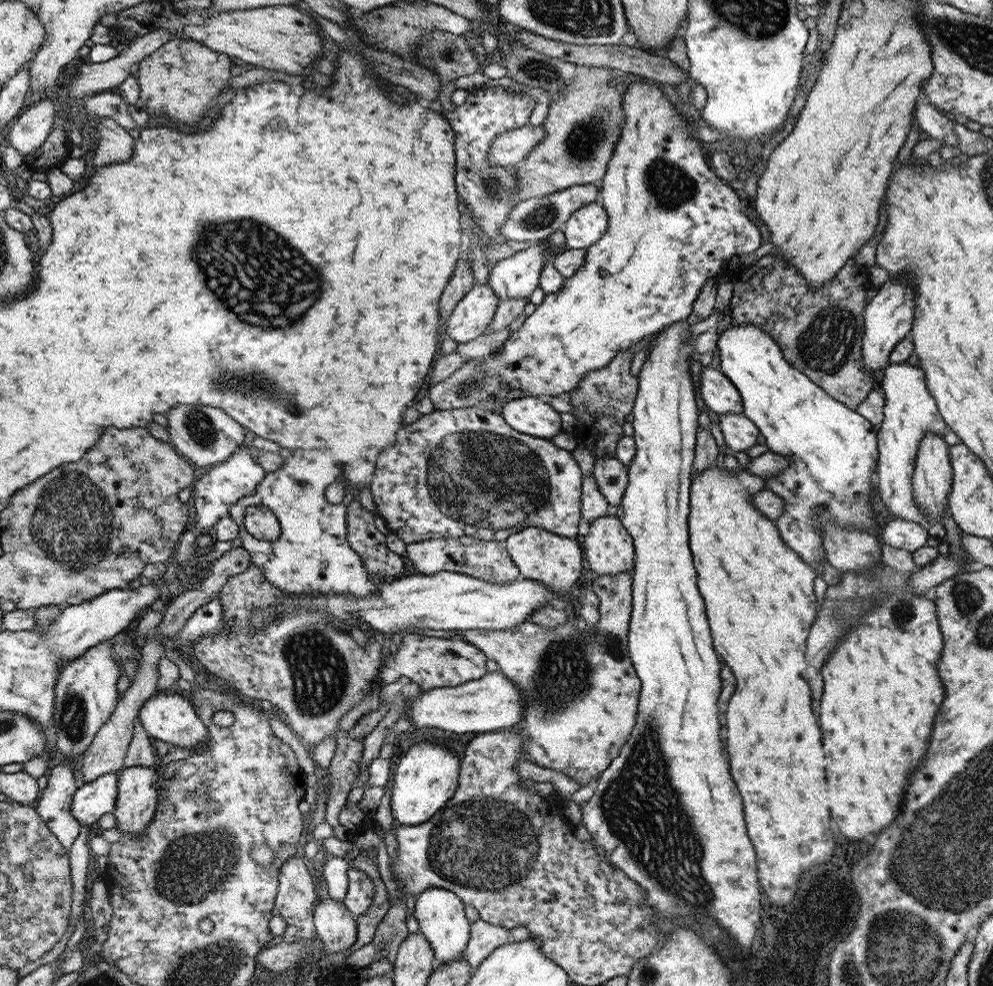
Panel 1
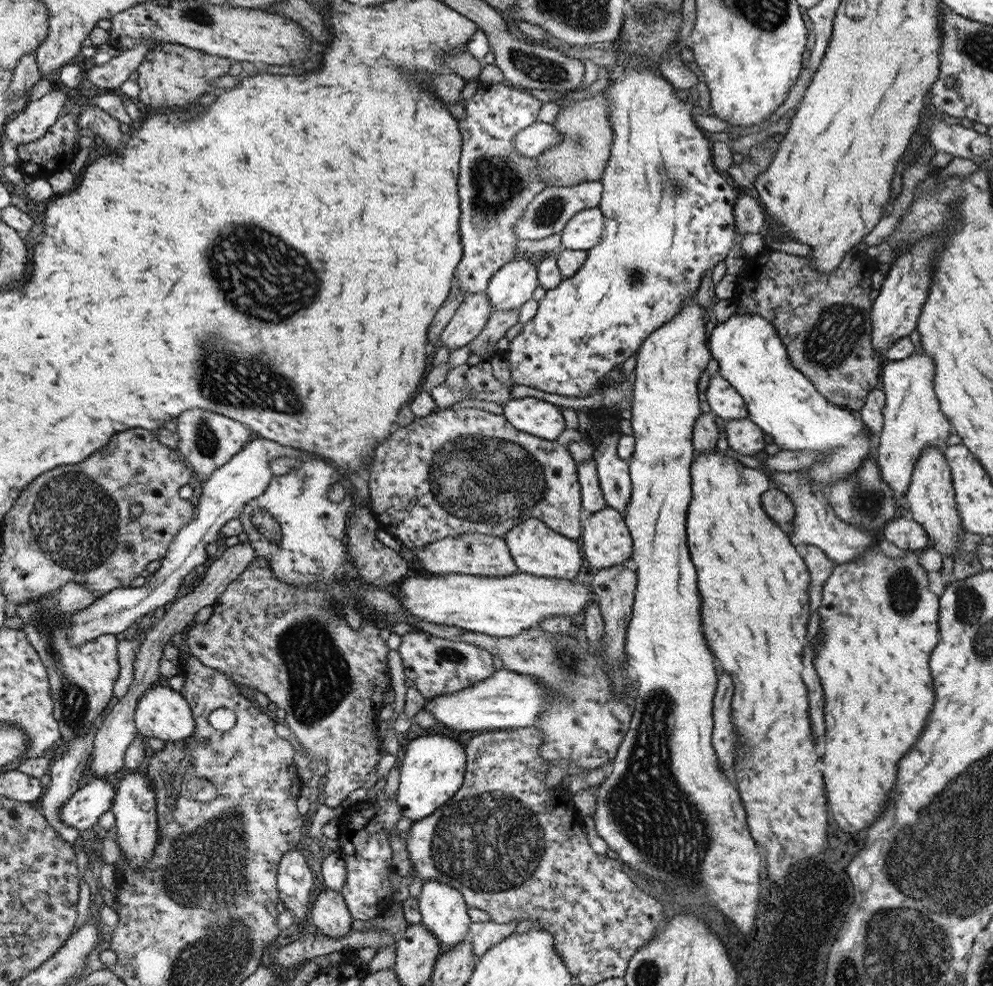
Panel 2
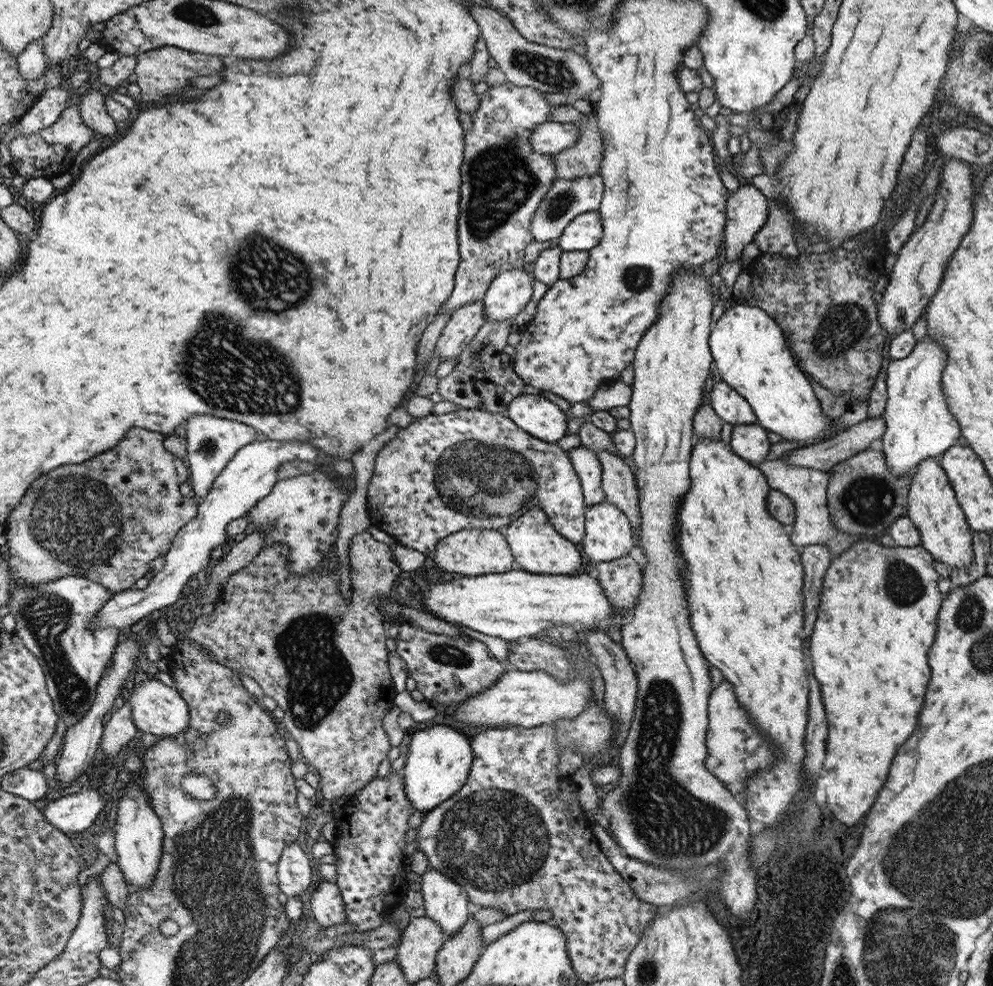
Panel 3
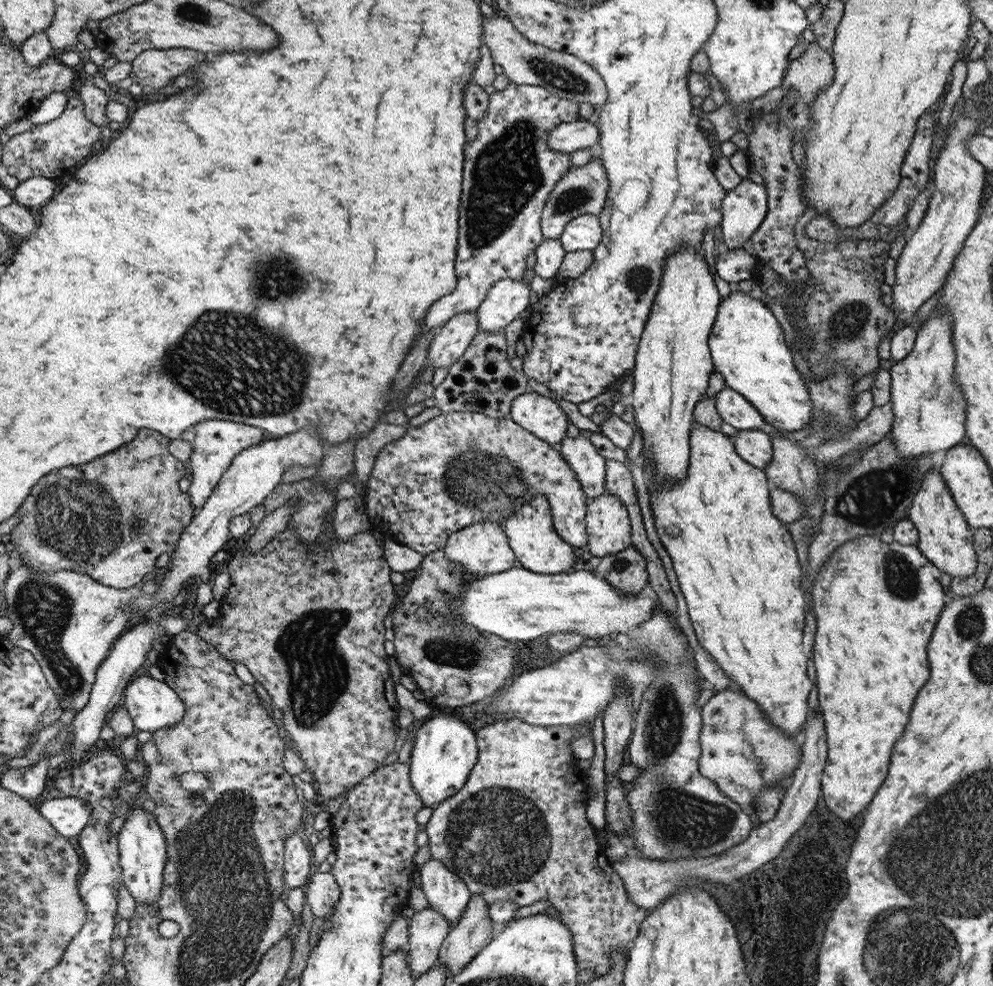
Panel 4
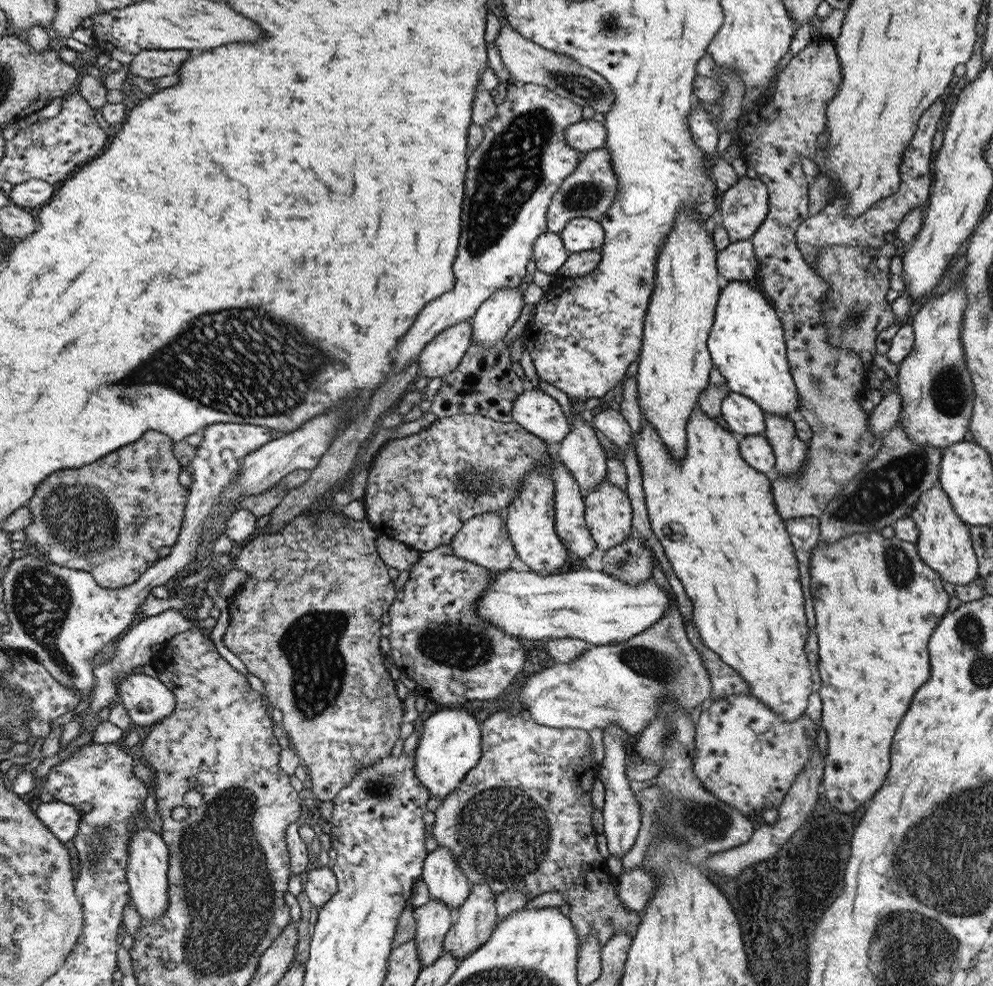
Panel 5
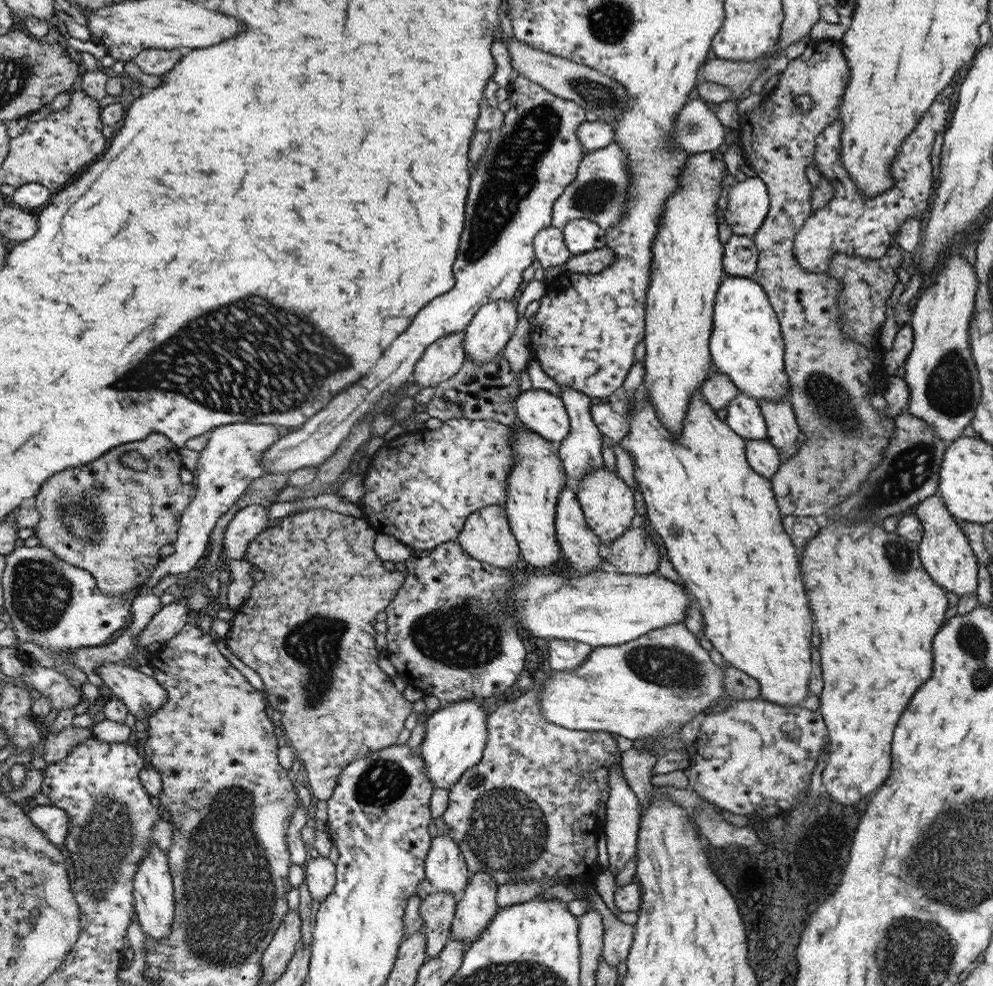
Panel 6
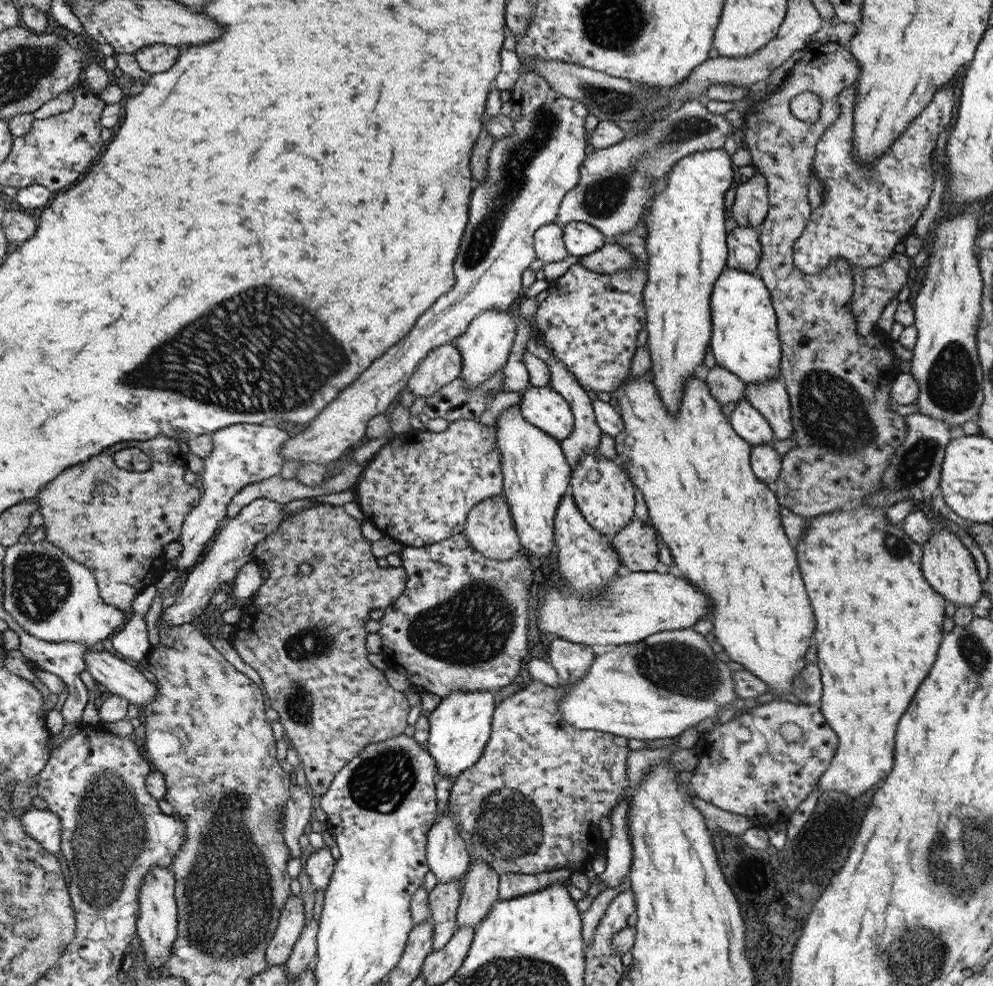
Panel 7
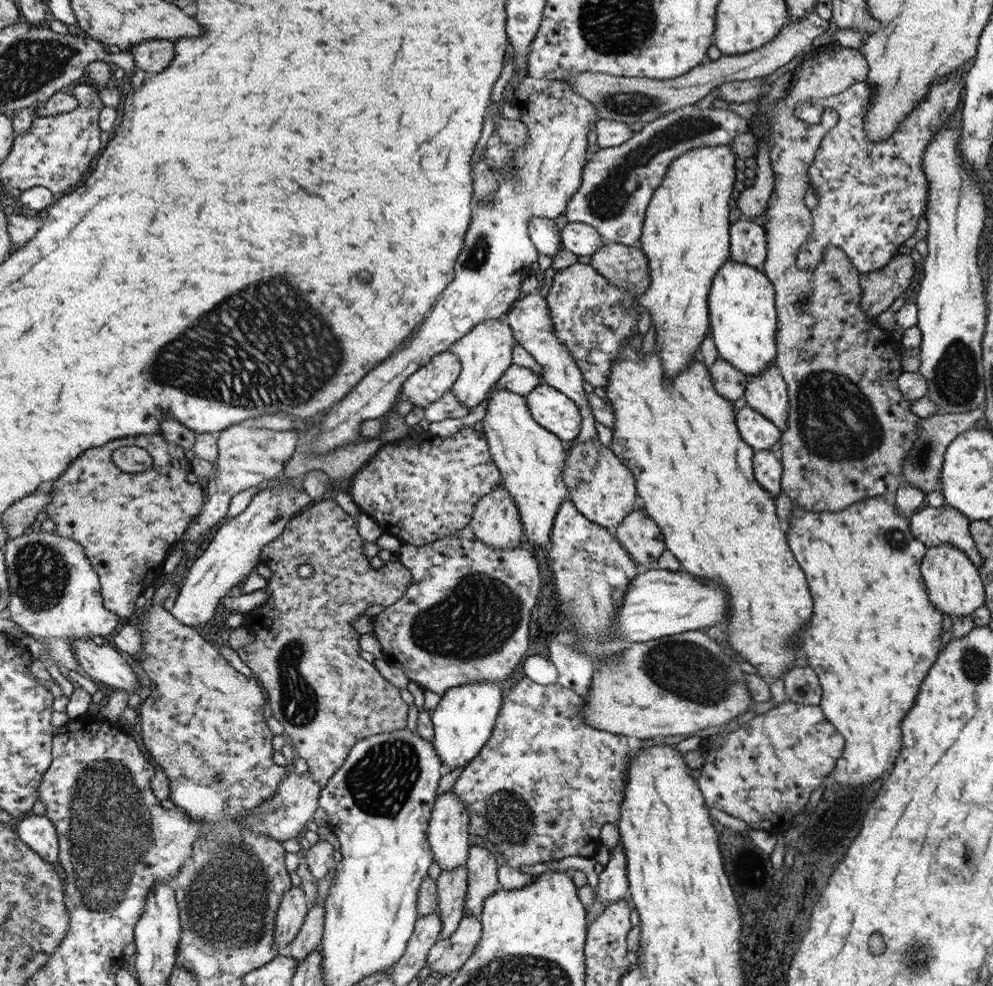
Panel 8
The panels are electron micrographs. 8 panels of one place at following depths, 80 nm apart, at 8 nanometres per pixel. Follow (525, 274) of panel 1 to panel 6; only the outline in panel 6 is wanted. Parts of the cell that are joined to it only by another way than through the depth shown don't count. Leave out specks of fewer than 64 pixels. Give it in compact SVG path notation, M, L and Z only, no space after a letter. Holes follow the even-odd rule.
M498 300L482 306L465 330L467 356L477 364L499 357L518 328L519 311L515 300Z

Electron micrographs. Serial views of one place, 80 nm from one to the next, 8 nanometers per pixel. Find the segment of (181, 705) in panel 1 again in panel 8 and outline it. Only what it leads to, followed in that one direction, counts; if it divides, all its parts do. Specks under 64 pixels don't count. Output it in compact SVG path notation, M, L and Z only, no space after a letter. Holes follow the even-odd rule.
M73 638L68 640L79 669L87 672L91 679L103 686L116 688L130 694L140 689L138 676L124 662L124 658L109 645L94 644L94 639Z

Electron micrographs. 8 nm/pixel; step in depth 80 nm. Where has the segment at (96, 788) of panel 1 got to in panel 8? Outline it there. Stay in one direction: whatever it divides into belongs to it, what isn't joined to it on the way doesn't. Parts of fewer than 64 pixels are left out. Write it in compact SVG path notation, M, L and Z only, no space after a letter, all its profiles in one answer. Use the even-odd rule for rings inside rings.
M28 815L20 821L17 831L32 851L38 852L52 864L59 860L59 830L52 819Z

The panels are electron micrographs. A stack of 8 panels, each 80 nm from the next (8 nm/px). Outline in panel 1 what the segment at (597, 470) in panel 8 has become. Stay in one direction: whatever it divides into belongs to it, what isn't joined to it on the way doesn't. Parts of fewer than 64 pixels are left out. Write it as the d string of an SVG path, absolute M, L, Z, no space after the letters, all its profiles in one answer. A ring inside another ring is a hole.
M612 512L589 522L588 534L582 536L581 545L589 568L599 575L634 570L634 539L620 518Z

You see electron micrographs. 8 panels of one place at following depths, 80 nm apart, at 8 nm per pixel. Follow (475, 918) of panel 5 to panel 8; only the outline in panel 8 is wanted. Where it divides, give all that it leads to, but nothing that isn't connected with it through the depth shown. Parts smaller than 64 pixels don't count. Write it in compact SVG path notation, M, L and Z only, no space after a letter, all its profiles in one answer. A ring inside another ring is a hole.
M472 845L471 856L467 858L470 888L464 906L464 918L470 915L479 917L484 910L487 898L500 889L498 870L494 852L484 846Z

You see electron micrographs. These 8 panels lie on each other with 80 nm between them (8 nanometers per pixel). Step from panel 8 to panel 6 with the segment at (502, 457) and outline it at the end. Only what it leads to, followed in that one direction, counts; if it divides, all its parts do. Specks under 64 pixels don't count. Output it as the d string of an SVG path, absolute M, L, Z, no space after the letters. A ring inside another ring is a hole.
M517 422L514 432L515 466L507 482L507 501L504 504L511 530L519 541L523 562L545 568L560 558L560 545L555 530L555 513L558 512L559 494L569 483L562 471L562 459L552 451L550 441Z

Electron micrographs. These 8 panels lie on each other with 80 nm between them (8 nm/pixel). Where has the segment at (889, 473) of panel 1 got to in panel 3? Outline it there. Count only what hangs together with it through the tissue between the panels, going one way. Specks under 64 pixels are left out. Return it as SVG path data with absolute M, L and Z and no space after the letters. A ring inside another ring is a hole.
M930 335L924 336L907 358L891 360L887 372L887 401L883 412L886 431L882 435L883 450L889 471L901 477L929 456L943 454L958 444L961 430L950 414L942 386L942 373L948 356Z

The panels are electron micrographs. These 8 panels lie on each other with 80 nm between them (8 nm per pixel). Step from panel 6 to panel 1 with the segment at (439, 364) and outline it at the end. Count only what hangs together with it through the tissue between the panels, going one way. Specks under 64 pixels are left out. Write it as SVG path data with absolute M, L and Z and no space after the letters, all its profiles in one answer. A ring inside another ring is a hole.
M488 284L474 285L454 308L445 324L443 337L463 344L474 341L494 321L499 296Z

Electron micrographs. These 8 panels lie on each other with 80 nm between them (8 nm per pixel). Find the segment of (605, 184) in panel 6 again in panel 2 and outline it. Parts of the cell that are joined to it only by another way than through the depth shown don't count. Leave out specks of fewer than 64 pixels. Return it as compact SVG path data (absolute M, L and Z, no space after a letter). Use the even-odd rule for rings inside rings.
M600 181L583 182L576 186L549 186L538 193L526 207L514 230L517 237L526 240L542 240L546 236L559 234L575 214L602 203L603 184Z

